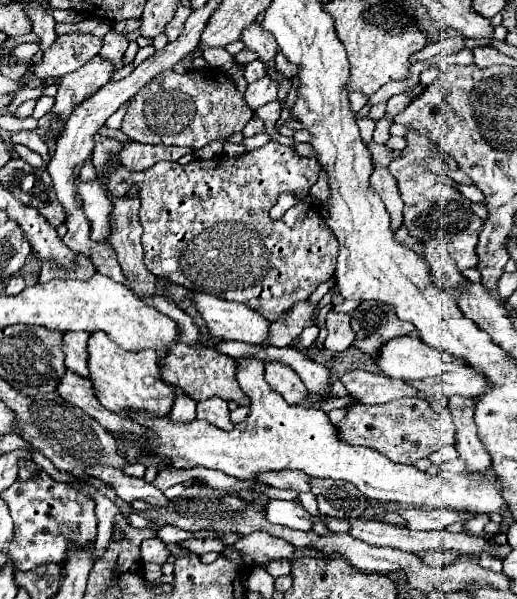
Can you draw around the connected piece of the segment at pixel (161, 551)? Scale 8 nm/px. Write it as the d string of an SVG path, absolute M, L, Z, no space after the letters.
M150 538L144 540L140 546L140 556L142 562L156 562L156 564L164 564L166 558L170 556L170 552L166 550L166 544L160 538Z

